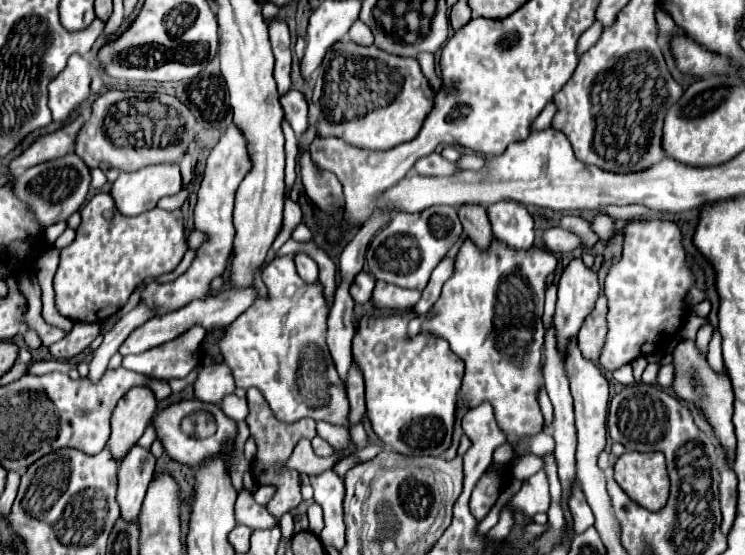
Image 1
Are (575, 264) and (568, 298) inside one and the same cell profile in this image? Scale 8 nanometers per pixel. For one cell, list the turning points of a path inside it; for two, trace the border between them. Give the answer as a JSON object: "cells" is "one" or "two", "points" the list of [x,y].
{"cells":"one","points":[[564,286]]}

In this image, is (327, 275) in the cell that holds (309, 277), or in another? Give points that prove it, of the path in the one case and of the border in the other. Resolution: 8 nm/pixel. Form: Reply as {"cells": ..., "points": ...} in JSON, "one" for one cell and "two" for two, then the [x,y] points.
{"cells":"two","points":[[305,251],[318,264],[319,284]]}

